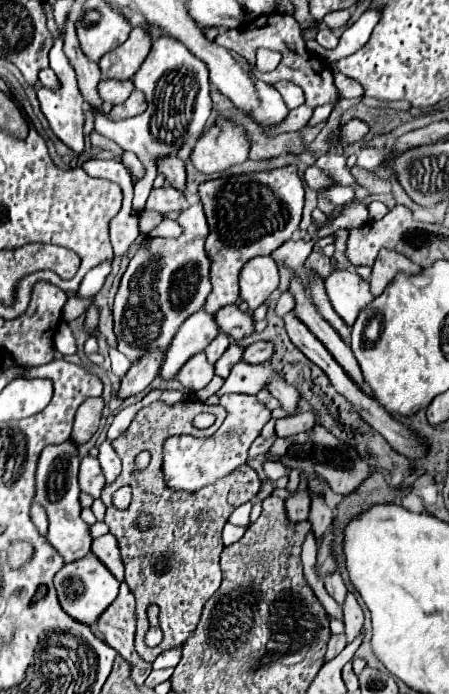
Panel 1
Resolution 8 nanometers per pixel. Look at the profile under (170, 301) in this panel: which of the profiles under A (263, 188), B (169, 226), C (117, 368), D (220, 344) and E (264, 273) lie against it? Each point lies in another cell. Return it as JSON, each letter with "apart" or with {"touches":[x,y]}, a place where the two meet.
{"A":{"touches":[207,253]},"B":{"touches":[172,237]},"C":{"touches":[124,355]},"D":"apart","E":"apart"}

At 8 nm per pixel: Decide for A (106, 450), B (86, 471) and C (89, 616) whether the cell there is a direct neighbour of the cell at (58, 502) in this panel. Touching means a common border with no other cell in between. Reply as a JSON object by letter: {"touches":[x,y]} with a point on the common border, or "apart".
{"A":"apart","B":{"touches":[78,476]},"C":{"touches":[78,558]}}

